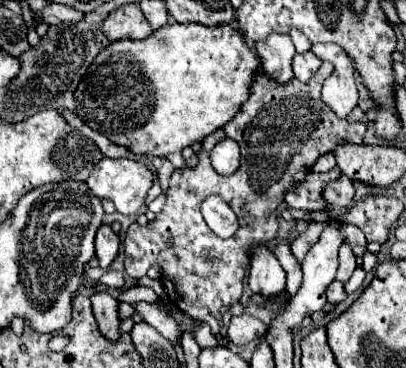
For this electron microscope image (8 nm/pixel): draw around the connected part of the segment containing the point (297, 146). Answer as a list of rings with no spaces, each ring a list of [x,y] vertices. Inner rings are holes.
[[[324,61],[308,83],[290,79],[286,85],[274,83],[274,79],[258,71],[252,79],[248,101],[242,103],[240,111],[230,121],[238,123],[238,145],[242,149],[242,163],[236,177],[222,179],[220,175],[214,175],[210,163],[176,169],[170,179],[168,201],[158,217],[146,227],[132,223],[126,231],[126,273],[140,279],[152,263],[158,263],[162,271],[162,285],[170,303],[192,319],[208,323],[214,335],[220,331],[218,313],[236,303],[242,295],[242,279],[248,267],[248,247],[254,243],[268,245],[276,237],[278,207],[284,201],[284,193],[290,183],[304,179],[314,161],[320,155],[334,151],[338,143],[362,143],[368,125],[364,111],[356,107],[346,119],[340,119],[320,99],[322,83],[332,75],[332,71],[334,65]],[[210,195],[224,197],[238,215],[240,229],[232,239],[220,239],[208,231],[200,205]]]

